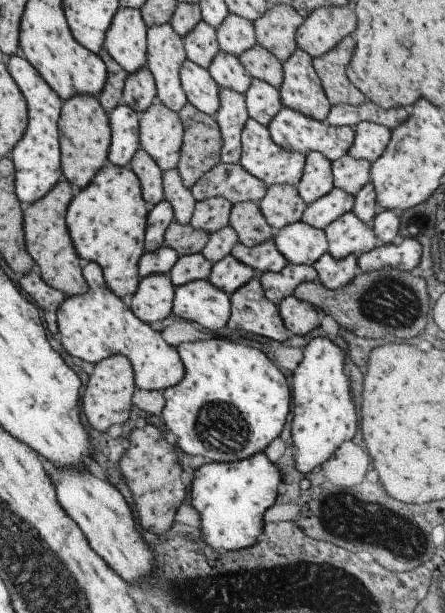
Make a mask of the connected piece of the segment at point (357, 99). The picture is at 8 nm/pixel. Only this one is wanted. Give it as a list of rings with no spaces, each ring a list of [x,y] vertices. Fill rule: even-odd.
[[[346,36],[336,47],[324,55],[313,58],[313,66],[332,106],[350,104],[357,106],[366,97],[347,76],[347,65],[355,50],[355,40]]]

